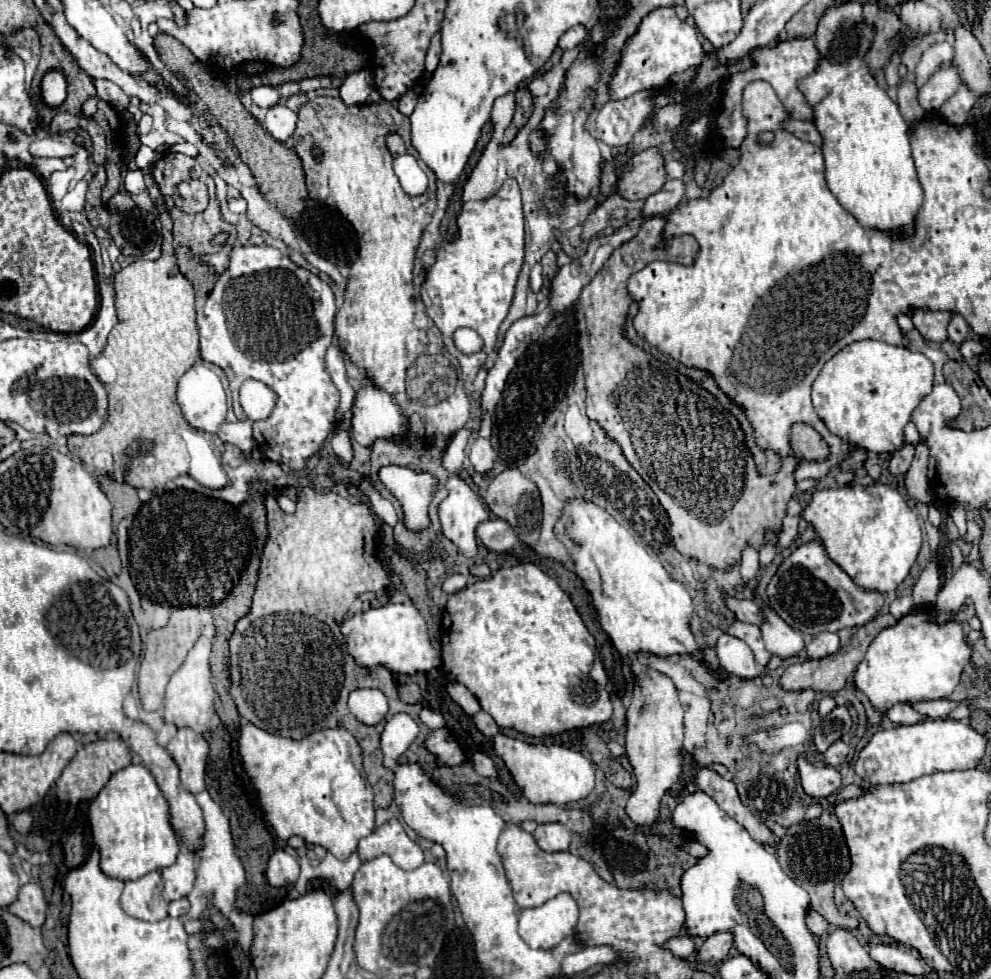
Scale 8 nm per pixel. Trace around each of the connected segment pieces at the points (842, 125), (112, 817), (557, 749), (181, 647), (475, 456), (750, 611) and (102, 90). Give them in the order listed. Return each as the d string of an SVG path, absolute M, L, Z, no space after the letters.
M859 2L825 8L813 34L819 50L817 68L797 86L813 110L813 124L823 138L821 152L829 190L863 226L907 234L913 230L923 192L911 158L909 126L865 62L875 32L875 26L865 22Z
M131 764L107 782L89 806L93 840L101 852L101 870L117 880L137 880L153 870L163 870L177 860L181 838L171 826L169 804L153 774L143 764Z
M503 734L493 740L497 756L503 758L523 796L533 804L569 804L583 800L595 786L595 766L581 752L557 744L529 744Z
M183 606L183 608L173 610L167 626L163 626L159 630L151 630L147 634L145 656L143 656L141 668L139 668L139 696L141 696L141 704L147 712L159 710L163 706L165 686L167 686L169 678L185 662L187 652L195 646L201 632L203 632L203 624L201 624L199 610L191 608L191 606Z
M483 438L475 440L469 450L469 460L479 474L491 472L495 466L495 452L493 452L489 440L483 440Z
M725 592L725 604L735 614L737 620L749 622L749 624L755 624L755 626L761 624L761 610L759 610L757 602L753 602L753 600L739 600L739 598L729 596Z
M97 80L97 94L101 100L105 100L107 104L111 104L115 108L115 112L125 112L129 106L129 96L113 82L109 80Z

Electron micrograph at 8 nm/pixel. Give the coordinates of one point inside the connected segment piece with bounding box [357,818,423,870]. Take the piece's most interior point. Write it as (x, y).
(390, 839)

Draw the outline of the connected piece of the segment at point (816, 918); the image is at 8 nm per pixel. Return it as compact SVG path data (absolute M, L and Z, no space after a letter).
M811 910L811 912L807 914L807 928L811 930L811 934L821 936L821 934L829 928L829 924L827 924L827 922L817 914L817 912L813 912L813 910Z

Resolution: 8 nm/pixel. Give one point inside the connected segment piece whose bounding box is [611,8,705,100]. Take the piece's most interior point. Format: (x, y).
(664, 45)

